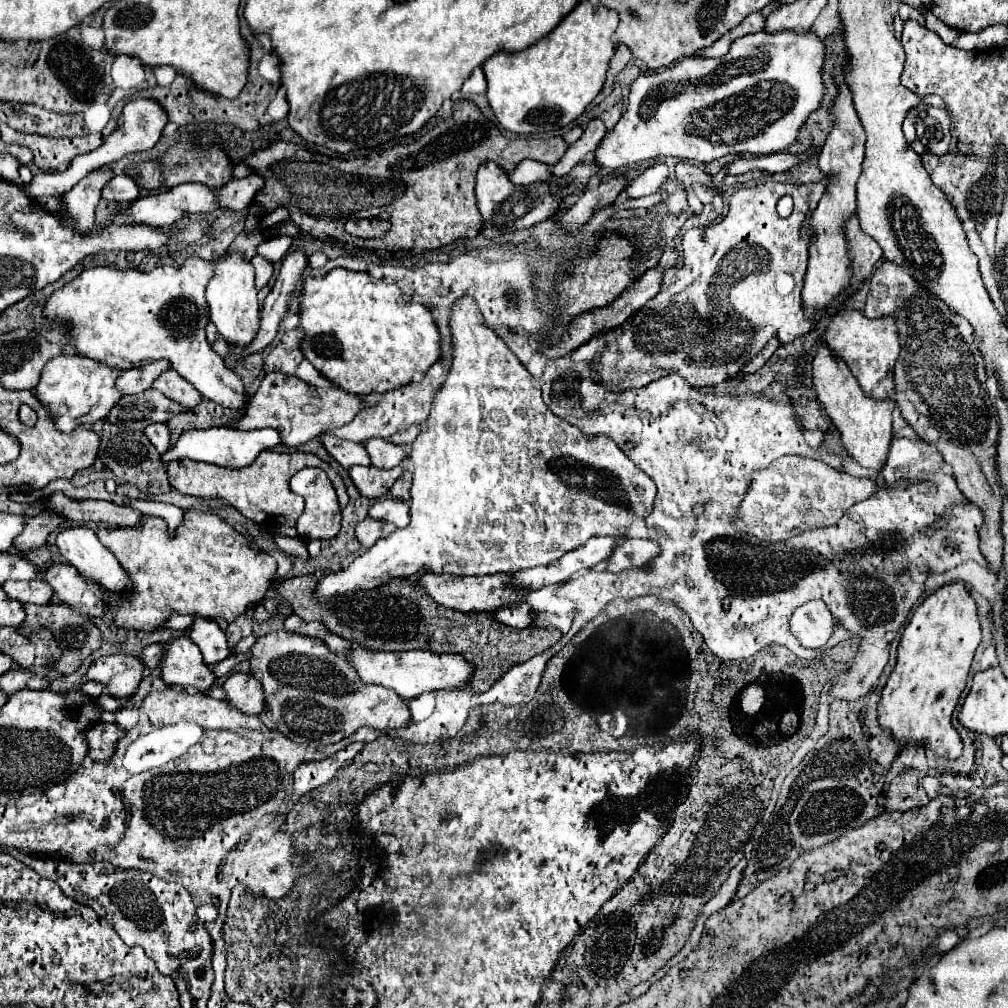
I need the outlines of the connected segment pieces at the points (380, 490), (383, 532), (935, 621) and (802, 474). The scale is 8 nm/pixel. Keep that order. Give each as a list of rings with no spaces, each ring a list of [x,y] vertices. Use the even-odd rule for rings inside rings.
[[[355,465],[349,469],[349,477],[353,479],[359,493],[367,499],[377,499],[377,497],[383,497],[385,493],[389,493],[389,489],[393,487],[395,479],[401,473],[403,473],[403,467],[375,469],[375,467]]]
[[[363,519],[357,527],[355,527],[355,535],[357,535],[357,539],[359,539],[359,543],[363,545],[363,547],[373,547],[375,545],[375,541],[377,539],[381,539],[381,537],[387,537],[387,535],[391,535],[393,531],[395,531],[397,527],[395,525],[391,525],[391,523],[383,523],[383,521],[373,521],[373,519]]]
[[[951,583],[937,589],[915,609],[913,619],[903,631],[897,649],[895,669],[889,675],[887,685],[881,689],[881,701],[877,705],[881,729],[889,731],[889,735],[893,737],[893,741],[901,751],[909,747],[929,747],[931,751],[935,751],[939,757],[945,759],[959,759],[963,755],[963,741],[957,729],[951,725],[951,713],[967,685],[969,667],[979,643],[981,643],[981,627],[977,619],[977,607],[969,591],[963,587],[963,583]]]
[[[797,455],[783,457],[771,467],[753,475],[751,487],[733,523],[741,531],[761,541],[783,541],[797,535],[799,531],[835,525],[853,503],[867,499],[873,495],[873,491],[873,481],[851,477],[825,465],[823,461]]]

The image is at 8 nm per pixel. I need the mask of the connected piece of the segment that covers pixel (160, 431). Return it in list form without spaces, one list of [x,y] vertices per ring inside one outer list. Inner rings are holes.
[[[151,423],[143,429],[143,433],[159,453],[165,453],[169,449],[169,429],[165,423]]]

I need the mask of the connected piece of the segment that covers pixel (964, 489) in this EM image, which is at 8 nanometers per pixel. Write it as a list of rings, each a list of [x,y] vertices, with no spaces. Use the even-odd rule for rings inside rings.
[[[883,261],[869,281],[865,305],[867,317],[893,317],[899,329],[901,353],[893,369],[893,399],[901,417],[925,443],[937,447],[951,465],[959,491],[985,513],[985,525],[979,529],[981,553],[993,571],[1001,569],[1001,495],[995,473],[995,445],[999,437],[999,417],[985,387],[985,363],[973,337],[971,323],[957,315],[933,293],[917,283],[901,265]]]

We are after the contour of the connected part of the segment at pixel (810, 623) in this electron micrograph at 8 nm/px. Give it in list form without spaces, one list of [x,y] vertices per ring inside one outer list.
[[[809,601],[797,607],[789,619],[791,633],[803,647],[817,649],[827,643],[833,633],[833,615],[823,601]]]

